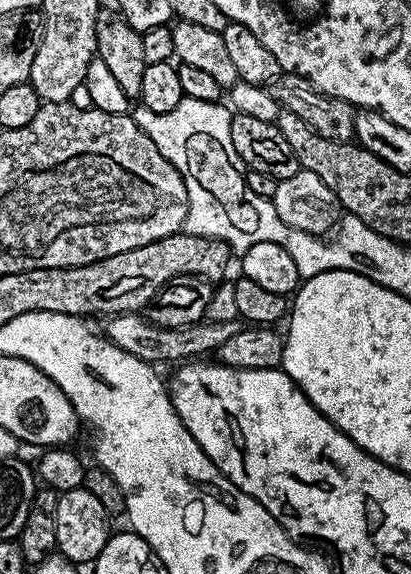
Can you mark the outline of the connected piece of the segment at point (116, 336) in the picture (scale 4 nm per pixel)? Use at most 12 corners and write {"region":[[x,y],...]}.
{"region":[[138,313],[104,335],[136,359],[202,359],[244,325],[205,319],[165,329]]}

